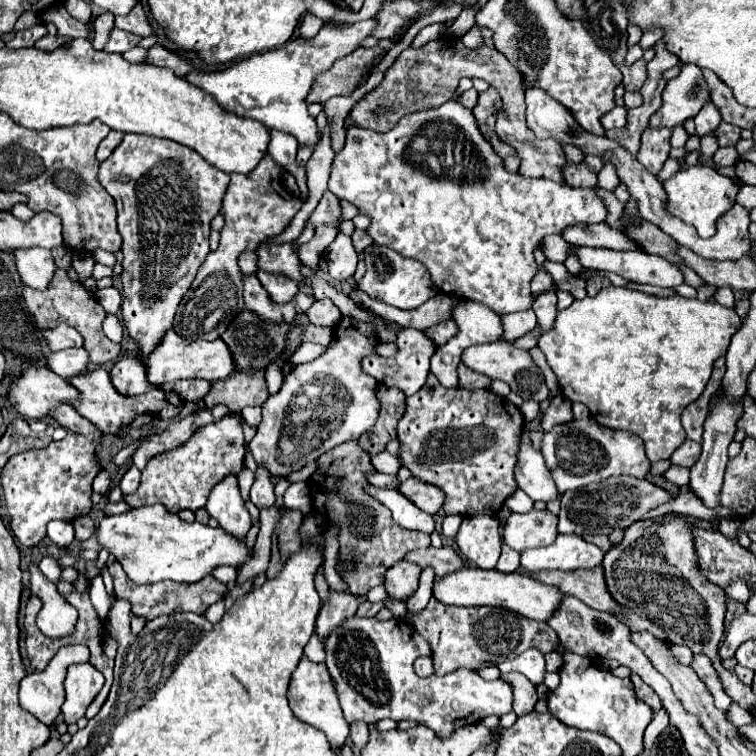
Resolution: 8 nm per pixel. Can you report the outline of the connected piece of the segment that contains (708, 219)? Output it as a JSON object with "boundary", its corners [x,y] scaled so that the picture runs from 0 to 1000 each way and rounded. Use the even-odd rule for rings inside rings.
{"boundary":[[[909,220],[903,225],[898,225],[896,230],[890,230],[880,243],[877,243],[880,254],[882,254],[882,275],[890,286],[901,288],[903,294],[914,296],[922,302],[922,310],[927,315],[938,315],[948,307],[948,291],[972,270],[972,259],[978,254],[978,243],[964,235],[951,230],[946,222],[940,220]]]}

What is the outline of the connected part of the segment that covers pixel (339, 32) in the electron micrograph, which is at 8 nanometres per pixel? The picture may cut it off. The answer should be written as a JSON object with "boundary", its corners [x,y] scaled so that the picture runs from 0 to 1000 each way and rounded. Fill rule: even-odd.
{"boundary":[[[493,26],[470,32],[430,29],[414,50],[393,50],[366,66],[319,77],[300,93],[255,95],[247,101],[247,106],[284,127],[287,135],[298,140],[298,146],[311,148],[313,153],[343,159],[358,172],[364,169],[369,175],[385,177],[393,183],[396,193],[417,193],[422,188],[422,169],[403,138],[409,114],[414,111],[417,101],[435,93],[446,77],[467,69],[475,56],[488,48],[488,37],[493,37]]]}

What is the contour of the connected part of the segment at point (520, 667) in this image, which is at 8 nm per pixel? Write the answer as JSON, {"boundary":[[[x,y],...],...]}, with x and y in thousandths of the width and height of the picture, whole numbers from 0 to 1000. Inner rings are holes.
{"boundary":[[[700,857],[692,865],[687,865],[681,873],[665,876],[660,881],[660,886],[663,889],[689,889],[705,905],[716,905],[718,892],[721,892],[721,873],[718,873],[718,865],[710,857]]]}

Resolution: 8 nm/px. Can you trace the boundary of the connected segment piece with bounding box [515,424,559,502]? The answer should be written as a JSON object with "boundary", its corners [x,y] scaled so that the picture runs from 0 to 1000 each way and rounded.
{"boundary":[[[692,563],[692,574],[687,579],[687,598],[681,614],[681,635],[684,646],[689,646],[702,661],[734,661],[739,656],[729,624],[721,616],[718,601],[702,587],[700,563]]]}

